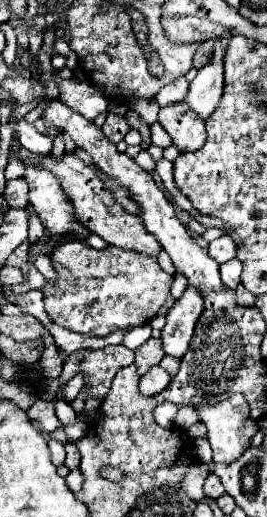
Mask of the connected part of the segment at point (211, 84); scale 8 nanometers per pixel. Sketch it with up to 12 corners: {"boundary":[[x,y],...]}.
{"boundary":[[222,34],[210,62],[190,82],[186,102],[204,120],[222,96],[224,54]]}

